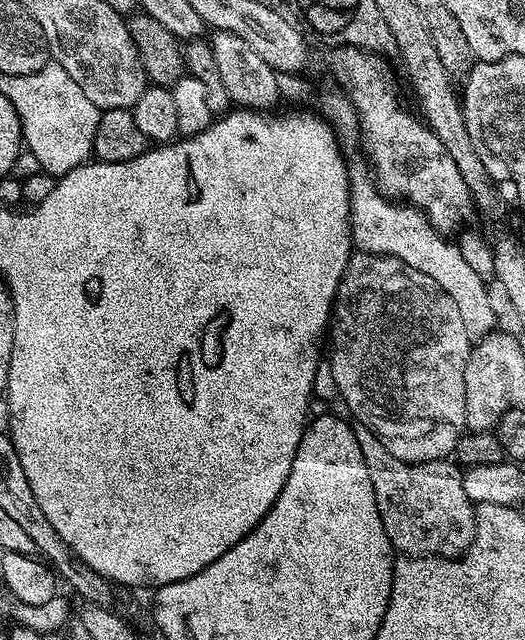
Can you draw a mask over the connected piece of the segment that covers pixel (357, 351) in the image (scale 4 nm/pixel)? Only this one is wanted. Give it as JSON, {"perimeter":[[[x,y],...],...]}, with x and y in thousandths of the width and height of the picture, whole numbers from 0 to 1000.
{"perimeter":[[[670,394],[669,403],[646,438],[646,453],[638,458],[634,494],[627,503],[627,533],[630,527],[630,589],[661,631],[661,639],[670,645],[676,658],[701,664],[709,673],[733,692],[741,711],[749,711],[766,720],[840,720],[857,716],[867,705],[870,686],[882,681],[890,670],[890,644],[886,642],[886,573],[901,544],[901,528],[890,519],[886,498],[878,498],[878,486],[870,486],[870,473],[817,436],[794,417],[779,417],[754,402],[737,402],[731,395]]]}

